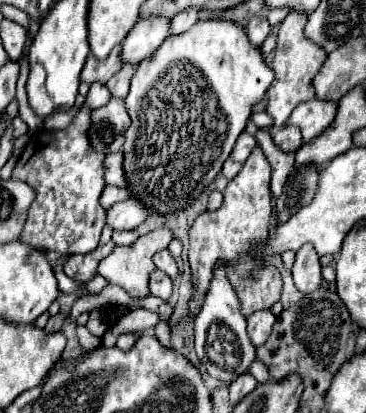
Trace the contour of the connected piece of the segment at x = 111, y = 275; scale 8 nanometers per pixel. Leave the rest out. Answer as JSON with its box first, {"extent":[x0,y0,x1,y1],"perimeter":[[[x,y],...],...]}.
{"extent":[98,227,172,297],"perimeter":[[[158,227],[158,229],[150,231],[148,235],[138,237],[138,241],[134,245],[116,247],[106,259],[100,261],[98,273],[102,277],[106,277],[108,283],[120,285],[130,297],[144,297],[144,295],[148,295],[148,275],[150,275],[150,271],[156,269],[152,263],[152,257],[154,257],[154,253],[166,249],[170,245],[170,241],[172,241],[172,231],[166,227]]]}

